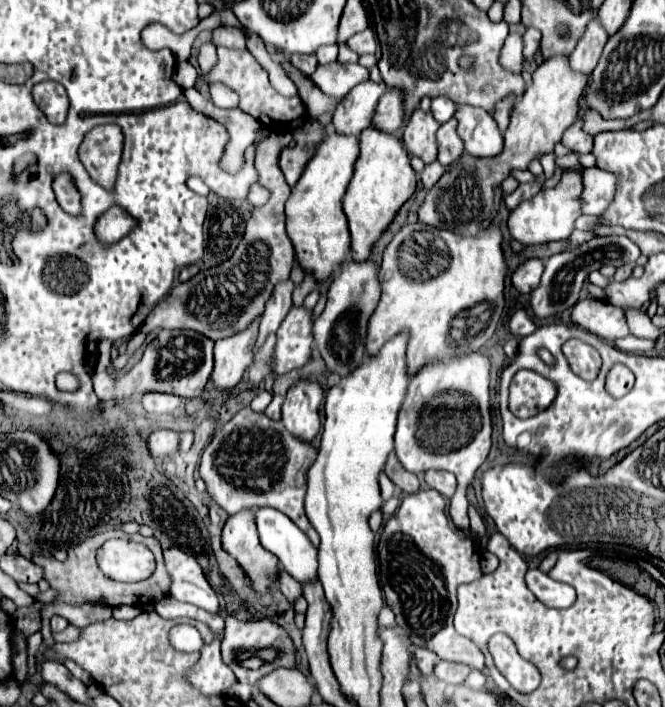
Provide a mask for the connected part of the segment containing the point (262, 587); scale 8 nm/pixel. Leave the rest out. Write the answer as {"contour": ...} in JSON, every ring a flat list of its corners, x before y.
{"contour":[[244,509,244,511,234,513,234,515,228,517,228,521,222,529,222,549,238,561,238,565,242,567,246,577,252,581,252,589,256,589,258,595,268,593,278,583,278,573,282,571,282,565,272,553,268,553,260,545,258,533,256,533,256,523,252,521,252,511,250,509]]}

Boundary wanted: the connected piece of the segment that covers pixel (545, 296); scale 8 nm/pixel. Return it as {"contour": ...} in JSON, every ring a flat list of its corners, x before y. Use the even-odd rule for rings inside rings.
{"contour":[[608,235,608,237,596,237,588,245,568,249,562,253,552,255,546,261,546,269,542,273,540,285,530,293,530,309,534,313,534,319,548,319,554,315,564,313,578,301,578,293,588,279,588,273,594,269,600,269,602,265,634,265,636,259,640,257,640,249,636,243,632,243,626,235]]}

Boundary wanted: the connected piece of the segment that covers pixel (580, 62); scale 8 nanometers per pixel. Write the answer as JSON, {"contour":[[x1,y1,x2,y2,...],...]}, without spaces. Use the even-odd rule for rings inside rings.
{"contour":[[594,19,588,25,588,29,586,29,584,37,580,39,580,43,576,45,574,53,570,55,570,67,574,71,584,73,588,77,588,83,584,87,584,93,582,93,582,97,578,101,578,107,580,109,588,109,588,105,586,105,586,93,588,93,588,87,592,83,592,71,596,69,596,65,600,61,600,55,602,55,602,49,606,45,606,41,608,41,608,35,604,33,600,21]]}

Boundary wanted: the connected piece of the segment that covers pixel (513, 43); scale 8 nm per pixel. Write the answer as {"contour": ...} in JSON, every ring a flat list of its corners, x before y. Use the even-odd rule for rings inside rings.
{"contour":[[512,31,500,51,500,65,506,71,522,73,522,37,520,33]]}

